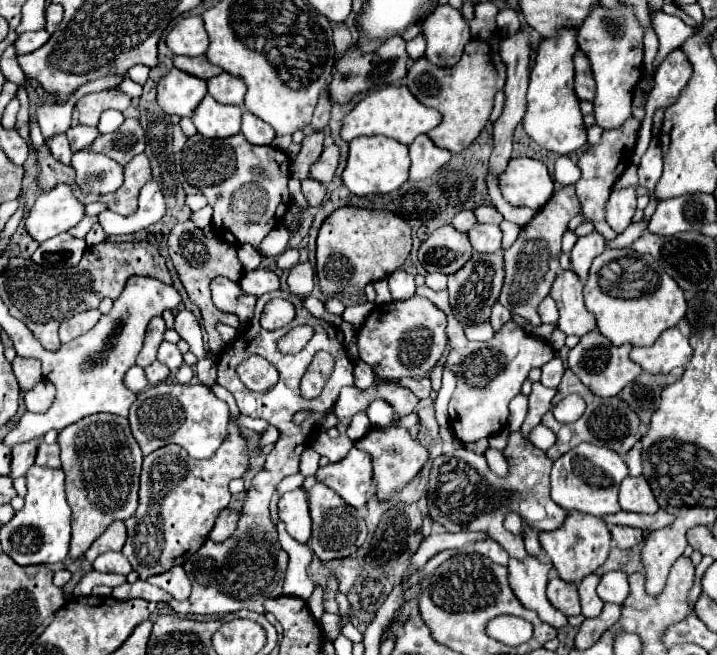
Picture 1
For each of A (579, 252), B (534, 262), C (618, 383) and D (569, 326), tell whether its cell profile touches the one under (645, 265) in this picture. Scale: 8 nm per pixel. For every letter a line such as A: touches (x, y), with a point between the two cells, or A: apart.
A: touches (591, 263)
B: apart
C: touches (612, 341)
D: touches (586, 307)

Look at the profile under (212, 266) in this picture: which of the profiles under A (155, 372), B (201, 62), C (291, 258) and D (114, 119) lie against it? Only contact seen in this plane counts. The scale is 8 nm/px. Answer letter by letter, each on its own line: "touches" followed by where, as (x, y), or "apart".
A: apart
B: apart
C: apart
D: apart

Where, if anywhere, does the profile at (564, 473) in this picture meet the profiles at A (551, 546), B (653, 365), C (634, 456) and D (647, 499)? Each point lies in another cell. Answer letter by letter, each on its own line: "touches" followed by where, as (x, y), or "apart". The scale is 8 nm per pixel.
A: touches (586, 513)
B: apart
C: touches (626, 465)
D: touches (618, 492)

